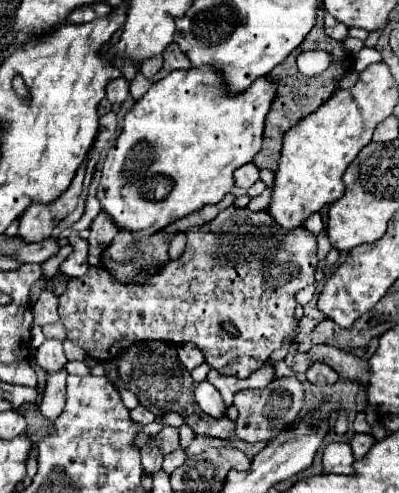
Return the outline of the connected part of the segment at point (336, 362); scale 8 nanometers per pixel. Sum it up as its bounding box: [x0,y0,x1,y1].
[307,344,369,384]

